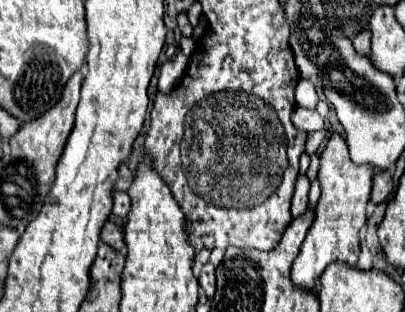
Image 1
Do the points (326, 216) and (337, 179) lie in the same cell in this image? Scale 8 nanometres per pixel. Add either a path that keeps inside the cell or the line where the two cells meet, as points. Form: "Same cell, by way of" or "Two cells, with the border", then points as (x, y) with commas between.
Same cell, by way of (340, 207)

